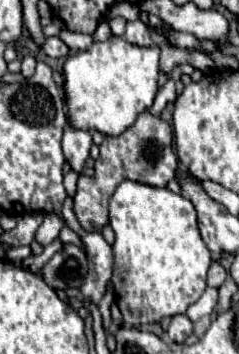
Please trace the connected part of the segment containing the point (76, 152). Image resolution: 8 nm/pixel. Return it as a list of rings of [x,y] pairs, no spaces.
[[[67,126],[61,144],[63,144],[65,160],[69,162],[71,170],[77,172],[77,174],[83,174],[85,164],[89,160],[89,150],[93,146],[91,134],[89,132],[83,132],[83,130],[73,130],[73,128]]]

